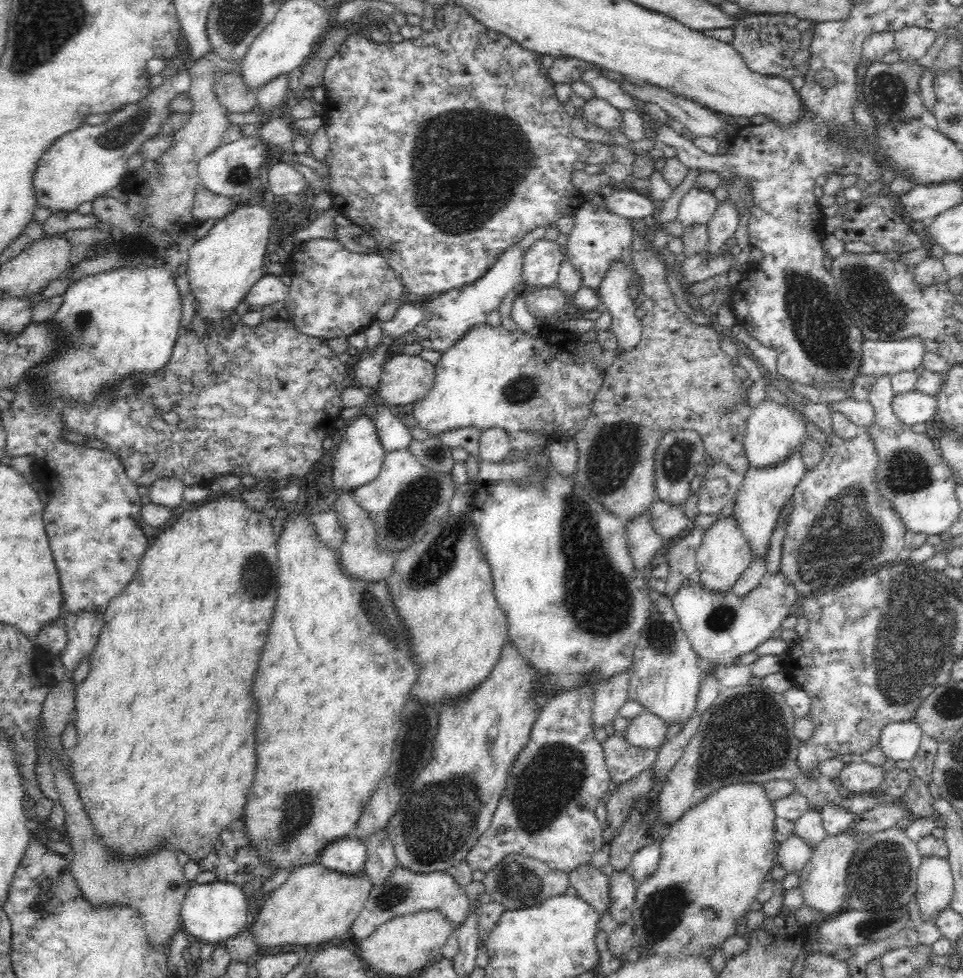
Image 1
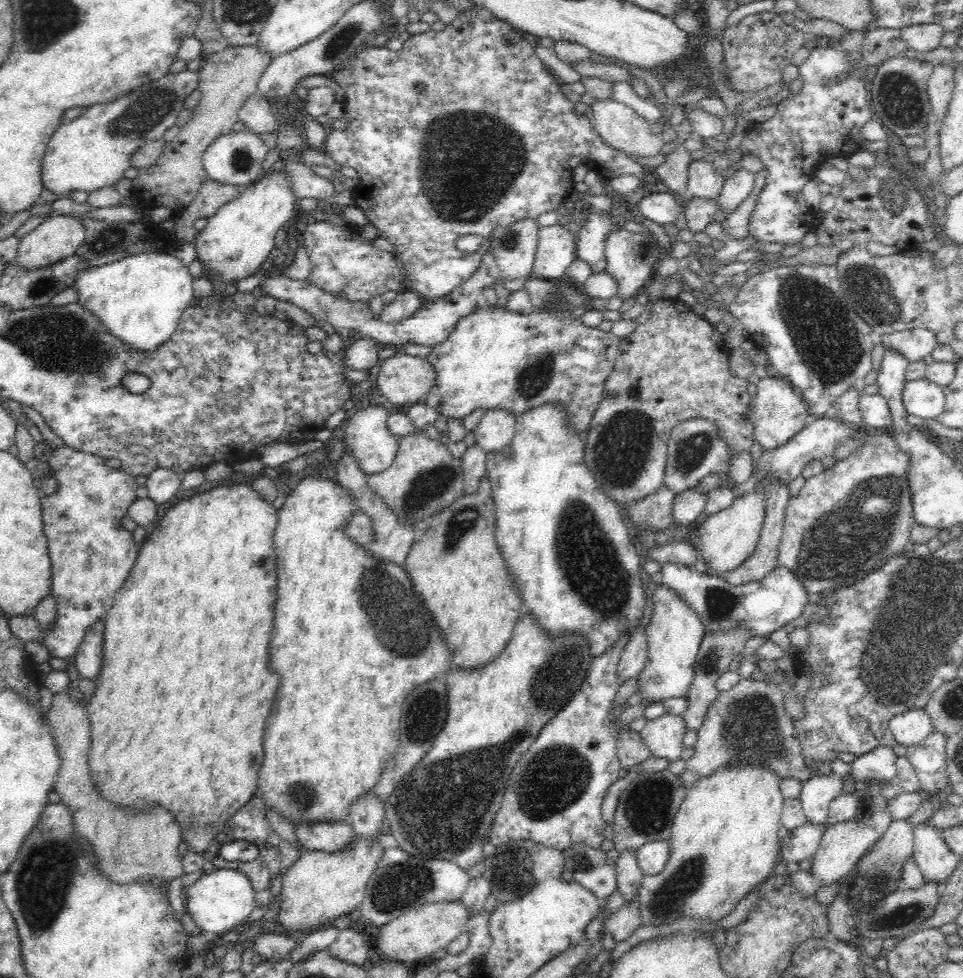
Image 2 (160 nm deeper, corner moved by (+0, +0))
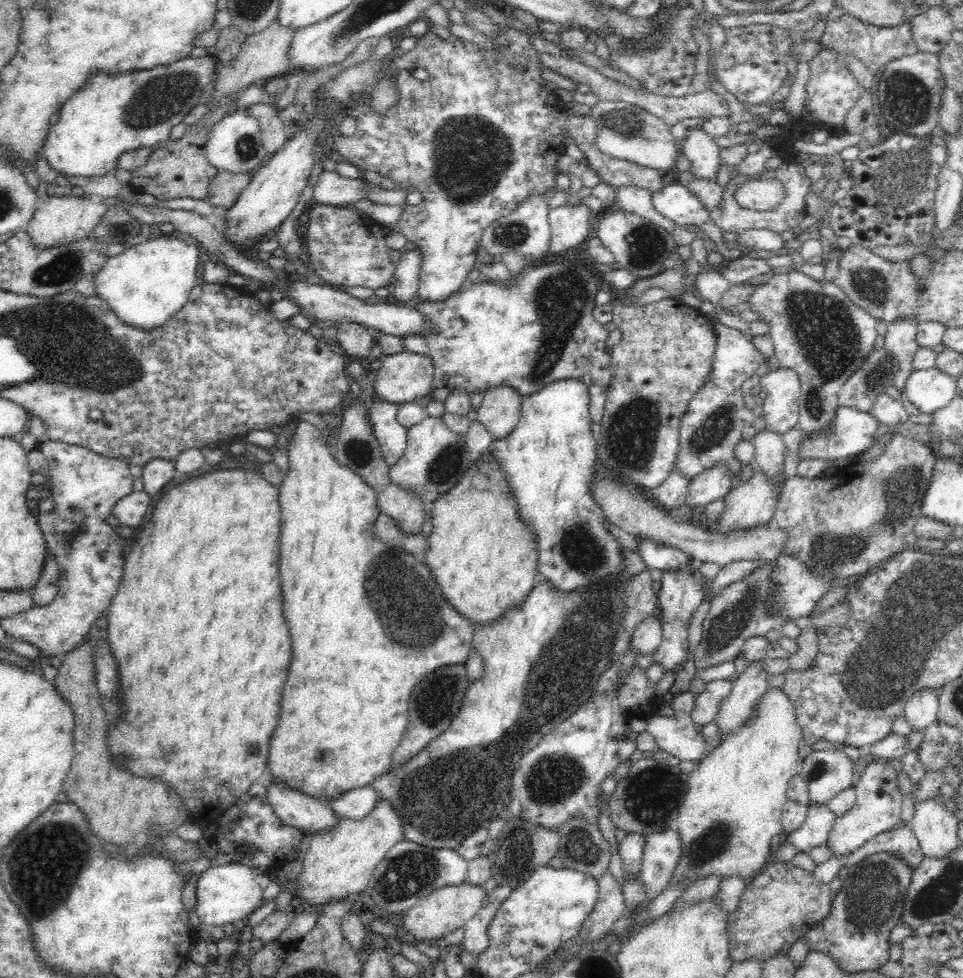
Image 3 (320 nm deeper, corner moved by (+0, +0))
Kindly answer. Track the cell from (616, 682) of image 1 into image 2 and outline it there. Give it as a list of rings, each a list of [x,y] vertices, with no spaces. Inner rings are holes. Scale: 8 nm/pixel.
[[[636,628],[630,634],[619,660],[619,680],[627,681],[632,676],[638,676],[644,670],[648,660],[648,637],[644,628]]]

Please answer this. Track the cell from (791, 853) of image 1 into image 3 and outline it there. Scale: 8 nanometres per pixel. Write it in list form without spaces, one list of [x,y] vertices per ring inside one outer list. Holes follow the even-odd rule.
[[[810,802],[804,822],[800,828],[788,834],[787,840],[801,852],[809,852],[815,846],[827,842],[836,818],[837,816],[828,809],[826,804]]]

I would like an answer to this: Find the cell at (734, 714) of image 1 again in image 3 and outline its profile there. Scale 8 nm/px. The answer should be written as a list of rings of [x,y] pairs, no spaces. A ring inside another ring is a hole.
[[[764,660],[750,662],[742,674],[731,681],[730,694],[723,698],[715,716],[722,739],[728,732],[732,732],[732,728],[740,726],[744,720],[748,720],[748,716],[752,716],[756,700],[760,700],[760,696],[770,688],[770,674],[764,669],[763,664]]]

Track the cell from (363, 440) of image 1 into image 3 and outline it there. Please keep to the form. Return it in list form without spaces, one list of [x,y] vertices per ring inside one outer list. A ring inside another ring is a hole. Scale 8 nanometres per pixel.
[[[377,399],[369,408],[369,420],[375,437],[382,445],[384,460],[394,465],[407,447],[407,428],[397,419],[398,405]]]

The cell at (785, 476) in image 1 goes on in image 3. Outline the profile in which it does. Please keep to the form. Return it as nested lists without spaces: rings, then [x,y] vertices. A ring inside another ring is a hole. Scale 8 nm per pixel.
[[[839,406],[836,412],[833,425],[827,433],[820,433],[811,439],[803,436],[799,457],[802,458],[823,458],[824,460],[834,460],[834,458],[846,458],[846,456],[857,455],[859,452],[868,450],[878,438],[877,430],[879,422],[871,412],[858,411],[854,407]]]

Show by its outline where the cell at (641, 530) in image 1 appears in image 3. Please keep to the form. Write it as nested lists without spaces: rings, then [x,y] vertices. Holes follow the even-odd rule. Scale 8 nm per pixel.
[[[678,469],[674,470],[668,478],[648,492],[652,500],[666,511],[678,508],[685,504],[688,493],[690,478],[682,474]]]

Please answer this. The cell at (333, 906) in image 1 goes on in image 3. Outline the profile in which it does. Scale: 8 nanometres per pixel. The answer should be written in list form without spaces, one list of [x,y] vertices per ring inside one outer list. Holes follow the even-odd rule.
[[[378,794],[376,806],[364,819],[338,818],[332,828],[312,834],[304,854],[304,868],[297,881],[296,895],[310,906],[320,906],[328,900],[342,900],[362,892],[370,884],[375,866],[404,836],[400,815],[390,801]]]

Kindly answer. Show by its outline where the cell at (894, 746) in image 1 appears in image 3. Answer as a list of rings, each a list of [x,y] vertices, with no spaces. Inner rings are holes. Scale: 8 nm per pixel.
[[[922,688],[914,692],[903,708],[902,714],[913,730],[925,730],[937,720],[940,688]]]

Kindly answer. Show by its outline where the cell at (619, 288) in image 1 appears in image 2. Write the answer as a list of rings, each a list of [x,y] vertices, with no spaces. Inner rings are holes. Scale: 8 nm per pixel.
[[[621,225],[616,230],[610,230],[604,238],[605,257],[608,261],[606,273],[610,273],[618,281],[618,297],[626,301],[632,296],[637,296],[646,287],[646,284],[655,278],[654,267],[661,260],[664,245],[659,243],[659,238],[652,232],[632,232]]]

